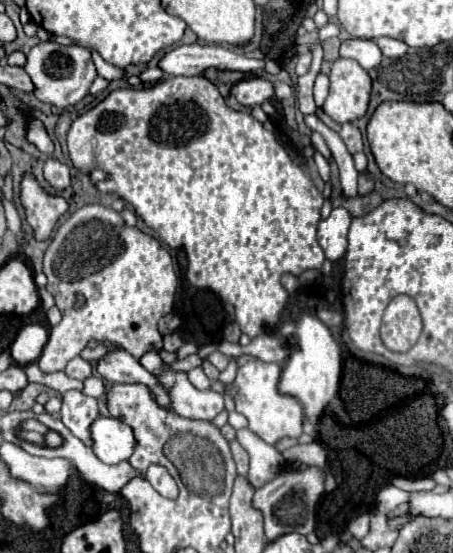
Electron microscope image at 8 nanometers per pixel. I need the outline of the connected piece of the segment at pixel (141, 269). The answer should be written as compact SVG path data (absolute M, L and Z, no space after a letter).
M85 205L71 213L71 217L55 231L51 245L45 251L43 273L47 277L47 291L55 297L57 307L63 309L63 319L59 325L51 327L49 341L37 361L43 373L63 371L67 361L77 357L91 339L99 343L115 343L137 359L151 349L163 347L163 335L157 331L157 321L173 309L177 289L171 255L155 237L125 225L121 215L111 207Z

